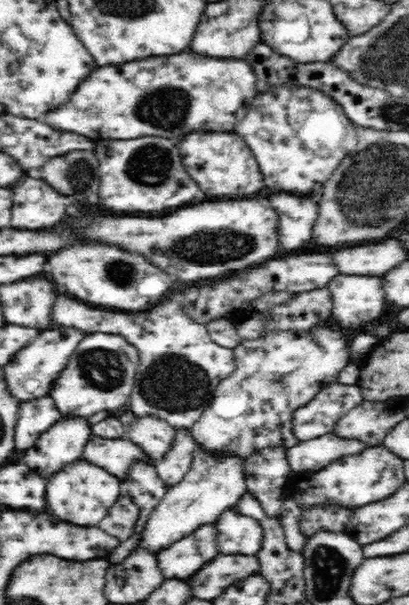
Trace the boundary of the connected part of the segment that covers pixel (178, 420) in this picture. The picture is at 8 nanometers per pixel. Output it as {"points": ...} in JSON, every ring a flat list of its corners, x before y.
{"points":[[62,296,62,304,54,304,52,312,53,324,62,326,74,326,82,328,88,334,106,333,124,336,124,338,137,348,139,354,138,374,130,398,130,412,134,418,157,418,167,422,170,426,178,430,188,430,200,420,202,412,208,408,212,400,214,389,218,383,228,378,236,363,233,357,233,349,224,348,212,340,207,326,192,319,188,311,184,311,184,305,180,300,168,300,162,306,156,306,148,312,136,312,136,320,130,312,106,312,98,310,86,304,80,304,76,300,68,300]]}

